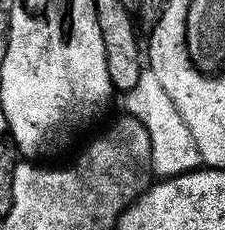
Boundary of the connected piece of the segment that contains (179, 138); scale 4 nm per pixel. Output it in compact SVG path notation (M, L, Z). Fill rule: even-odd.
M143 70L140 78L136 78L136 86L132 86L125 94L125 111L135 116L148 130L148 142L152 142L152 154L150 155L150 167L153 175L158 178L167 176L179 176L185 172L193 172L202 164L200 154L196 150L196 142L192 142L192 130L184 126L184 118L180 118L180 110L172 106L172 98L160 86L156 74Z

